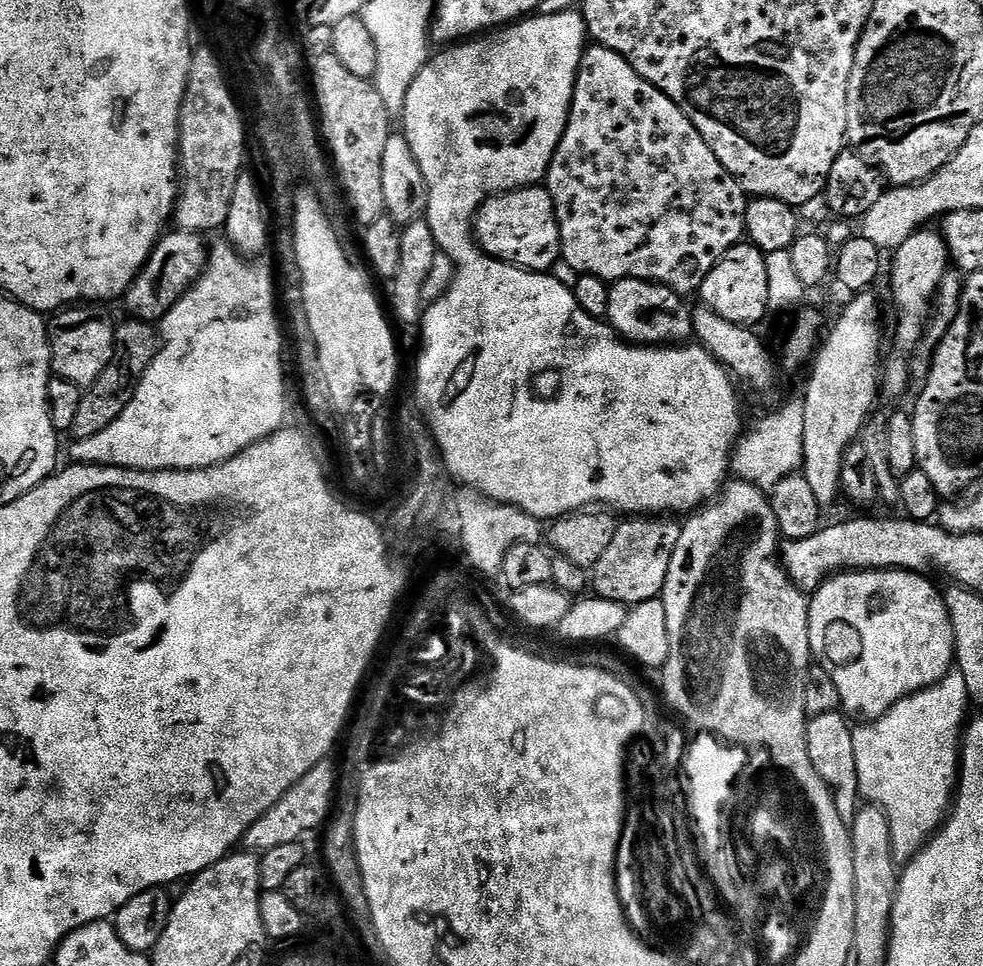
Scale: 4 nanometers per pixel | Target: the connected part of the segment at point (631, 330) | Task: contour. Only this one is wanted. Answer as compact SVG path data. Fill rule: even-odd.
M617 280L608 289L607 323L619 339L637 346L676 346L692 336L692 308L685 297L648 280Z

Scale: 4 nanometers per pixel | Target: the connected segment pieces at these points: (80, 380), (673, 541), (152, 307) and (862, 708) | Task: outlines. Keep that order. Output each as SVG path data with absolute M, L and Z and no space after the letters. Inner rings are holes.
M69 306L53 315L48 324L48 345L52 355L52 371L66 382L74 382L81 390L87 390L104 373L114 358L116 345L116 324L100 306Z
M628 518L628 520L623 524L623 522L617 523L616 533L614 534L614 539L610 542L610 546L606 546L606 550L602 554L602 558L598 558L598 562L590 570L590 588L593 593L597 596L601 596L604 600L609 600L610 602L620 602L622 604L627 604L629 606L634 604L641 604L647 600L657 599L663 593L664 583L666 582L666 574L670 570L670 558L674 554L674 546L678 546L678 538L680 537L681 525L679 523L675 524L675 519L672 518Z
M169 231L161 236L156 249L144 263L128 291L122 297L122 304L128 307L129 317L155 325L163 320L166 313L176 305L196 285L208 262L210 244L198 232ZM172 232L172 233L171 233Z
M881 570L879 572L844 572L833 575L824 581L815 592L811 593L808 606L808 646L815 663L830 674L834 686L838 686L838 694L843 711L849 717L857 716L860 722L878 720L896 705L897 700L913 692L920 692L931 684L937 684L941 678L947 676L953 667L952 634L945 599L936 594L935 588L928 582L929 577L919 572L906 572L903 570Z

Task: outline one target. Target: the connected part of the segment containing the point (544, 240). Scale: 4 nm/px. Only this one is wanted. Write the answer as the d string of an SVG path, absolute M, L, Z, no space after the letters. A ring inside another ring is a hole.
M533 186L519 188L513 192L502 192L489 196L480 205L480 211L474 216L474 236L485 256L492 256L504 264L512 264L516 268L524 268L527 272L547 273L561 259L560 231L556 221L554 202L550 198L547 187Z

